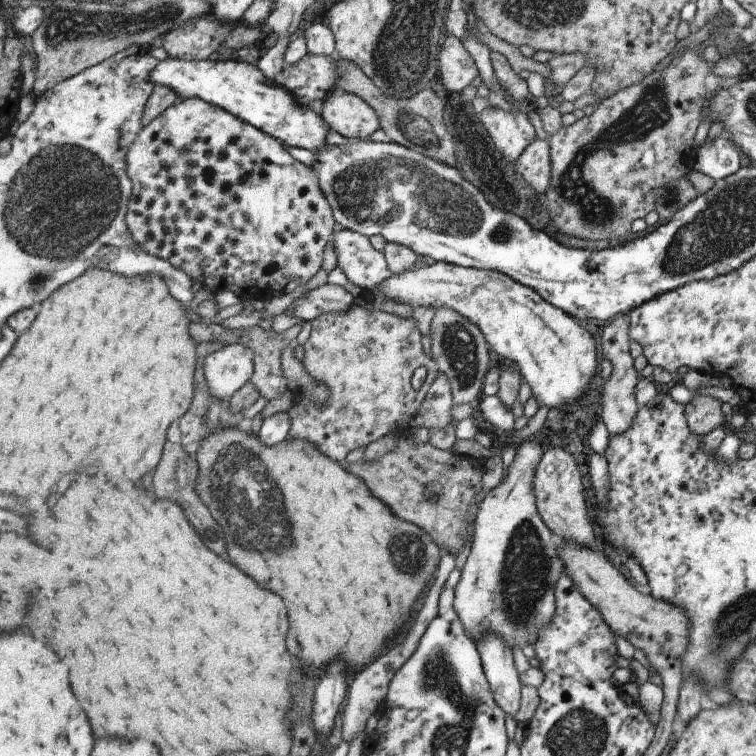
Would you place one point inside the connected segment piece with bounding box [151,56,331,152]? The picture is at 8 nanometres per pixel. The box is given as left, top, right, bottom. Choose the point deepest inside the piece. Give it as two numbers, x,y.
245,90

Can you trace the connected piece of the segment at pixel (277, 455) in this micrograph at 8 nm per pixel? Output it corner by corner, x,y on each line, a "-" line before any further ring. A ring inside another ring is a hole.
229,428
229,430
217,430
211,436
205,438
205,442
199,446
195,458
199,460
201,466
201,474
197,480
197,492
203,498
203,502
213,510
213,516
225,526
225,540
229,540
229,554
231,560
239,566
245,568
245,572
251,572
251,576
261,582
263,586
269,586
273,592
285,596
285,602
289,604
289,616
291,616
291,632
289,632
289,650
293,652
293,656
299,656
303,662
317,666
317,668
329,668
329,664
333,664
335,660
345,660
351,668
361,668
361,666
369,666
369,662
375,662
373,658
377,658
383,648
385,648
385,638
393,636
393,630
401,628
401,624
407,622
413,604
417,602
419,594
425,590
427,582
435,576
435,572
439,572
439,562
443,556
443,548
437,544
437,540
421,526
407,522
403,518
399,518
389,504
385,504
381,498
377,498
373,494
373,490
369,488
369,484
349,472
339,460
331,458
329,454
325,454
319,446
315,446
311,440
285,440
277,446
269,446
263,444
261,438
257,438
259,434
249,434
249,432
241,432
239,428

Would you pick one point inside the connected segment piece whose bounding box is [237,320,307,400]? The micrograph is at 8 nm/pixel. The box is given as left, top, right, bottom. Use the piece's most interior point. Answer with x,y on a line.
268,346

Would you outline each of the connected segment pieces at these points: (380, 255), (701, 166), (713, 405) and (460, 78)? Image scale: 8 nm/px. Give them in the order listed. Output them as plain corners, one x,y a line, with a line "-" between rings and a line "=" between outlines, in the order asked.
337,228
333,238
335,250
339,254
339,268
345,272
349,282
361,290
371,292
395,276
395,272
389,268
387,254
377,250
369,236
355,230
=
723,134
713,140
705,140
695,150
695,154
697,156
695,162
691,164
691,170
707,174
715,182
739,172
739,154
733,142
729,142
729,138
=
693,394
691,400
685,404
685,418
689,430
697,436
709,434
713,428
725,426
725,416
721,412
721,402
711,396
=
445,36
437,64
439,64
441,80
443,80
443,86
447,88
447,92
461,94
461,90
467,84
475,82
473,78
477,78
475,64
473,64
471,56
467,54
467,50
457,40
457,36

